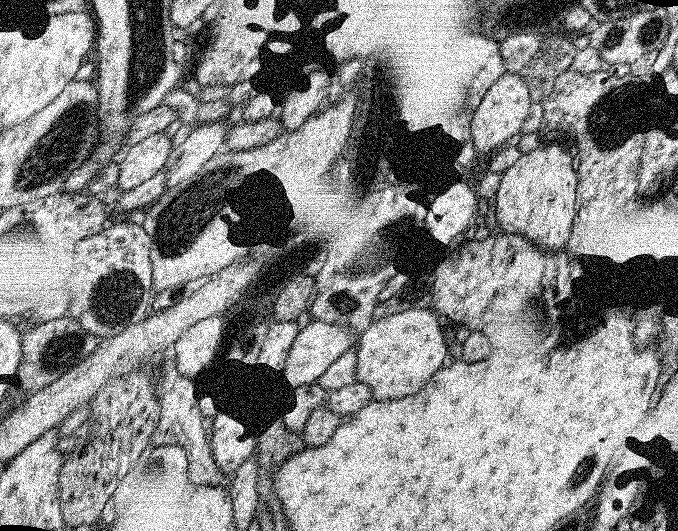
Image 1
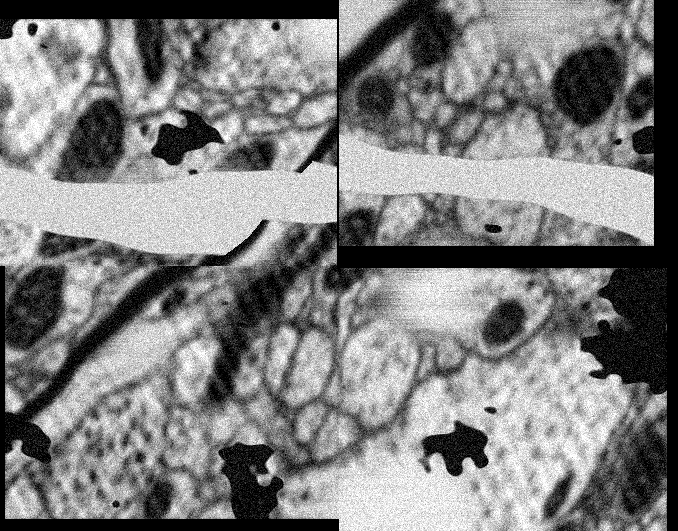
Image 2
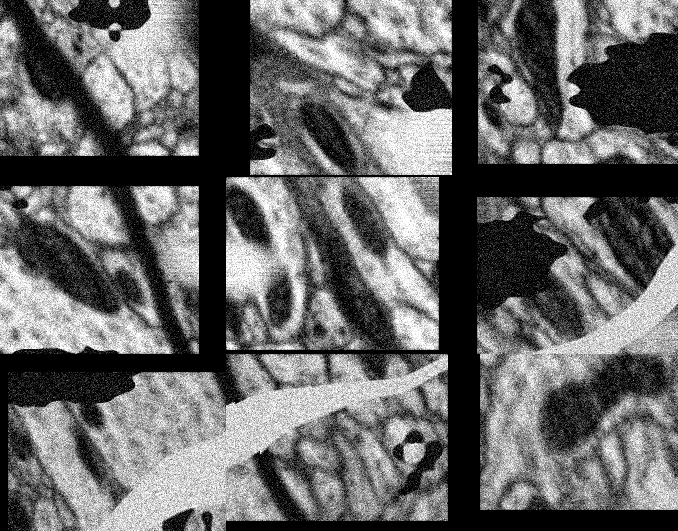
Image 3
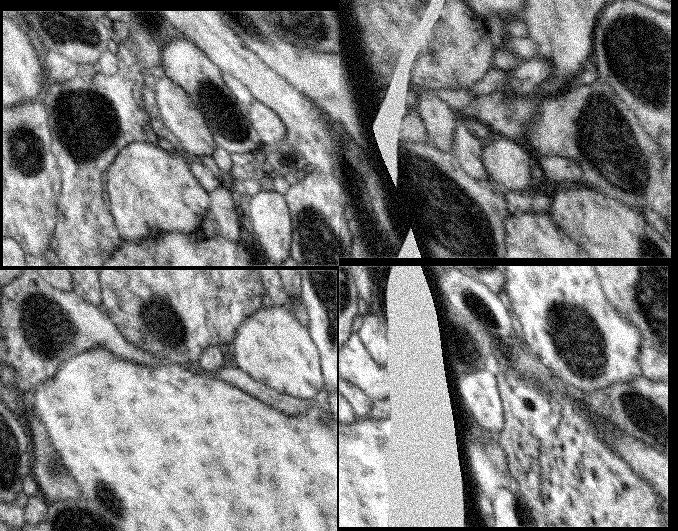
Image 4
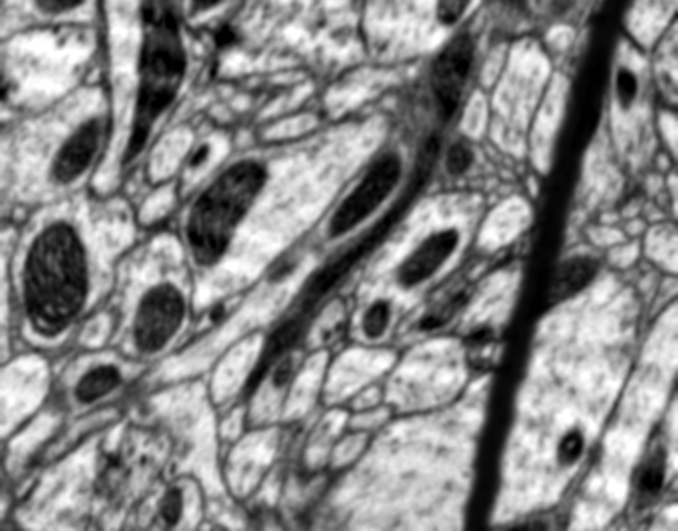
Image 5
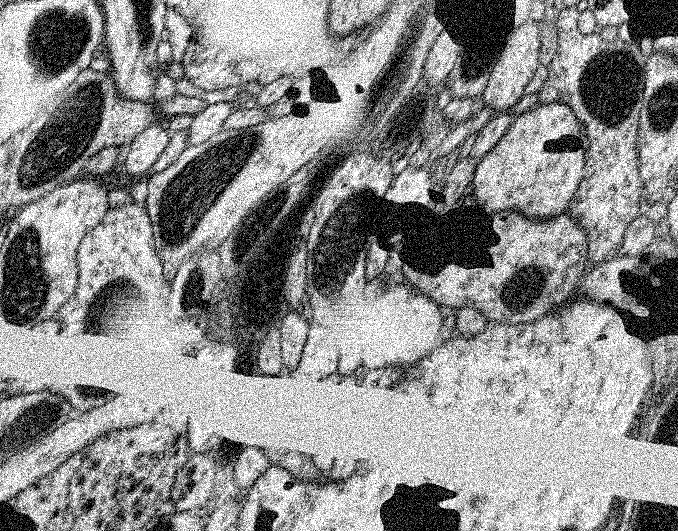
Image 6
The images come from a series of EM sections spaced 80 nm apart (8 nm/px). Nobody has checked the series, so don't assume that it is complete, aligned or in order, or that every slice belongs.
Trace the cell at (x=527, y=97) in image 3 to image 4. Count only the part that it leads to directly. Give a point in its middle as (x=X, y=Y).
(x=507, y=161)

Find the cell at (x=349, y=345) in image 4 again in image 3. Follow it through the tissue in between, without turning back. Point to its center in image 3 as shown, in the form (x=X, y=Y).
(x=294, y=359)

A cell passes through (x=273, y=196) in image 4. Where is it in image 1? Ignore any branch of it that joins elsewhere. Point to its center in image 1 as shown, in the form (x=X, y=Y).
(x=448, y=215)

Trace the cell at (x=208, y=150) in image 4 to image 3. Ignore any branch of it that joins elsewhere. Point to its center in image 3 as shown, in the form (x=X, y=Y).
(x=104, y=98)

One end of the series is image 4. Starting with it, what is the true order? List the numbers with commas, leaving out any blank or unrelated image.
4, 6, 2, 1, 5, 3

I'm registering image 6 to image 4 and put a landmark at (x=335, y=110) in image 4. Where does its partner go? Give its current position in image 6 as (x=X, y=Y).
(x=385, y=62)

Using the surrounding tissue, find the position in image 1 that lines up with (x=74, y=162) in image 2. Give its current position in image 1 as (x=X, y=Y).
(x=34, y=155)

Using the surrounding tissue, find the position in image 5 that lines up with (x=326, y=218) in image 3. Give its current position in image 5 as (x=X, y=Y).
(x=339, y=260)

